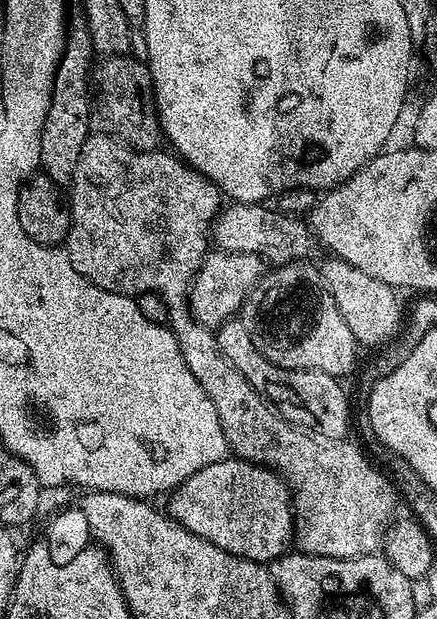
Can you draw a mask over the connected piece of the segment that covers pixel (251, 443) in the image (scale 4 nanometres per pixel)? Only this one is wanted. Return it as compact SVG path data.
M88 133L85 144L81 144L81 156L77 156L77 168L69 187L71 227L65 249L73 268L77 268L85 280L109 292L132 296L156 294L165 300L169 328L175 333L185 364L189 364L189 372L197 376L197 384L205 388L209 400L213 400L213 408L217 408L228 451L236 458L275 471L286 482L287 489L294 492L293 542L302 553L322 558L360 558L376 553L383 545L387 527L397 514L397 491L390 477L348 440L312 434L282 418L279 411L256 392L253 384L249 384L249 380L229 364L219 347L216 331L201 325L192 316L188 298L191 282L209 253L207 242L209 246L213 223L221 209L221 191L182 158L171 152L163 153L162 149L131 150L108 134Z

